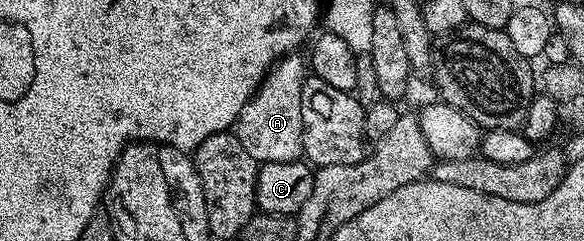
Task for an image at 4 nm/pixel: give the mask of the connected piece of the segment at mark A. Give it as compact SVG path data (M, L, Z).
M300 55L282 56L261 81L260 88L237 116L235 134L243 142L243 150L259 162L287 162L302 155L303 106L301 91L305 85L307 64Z

